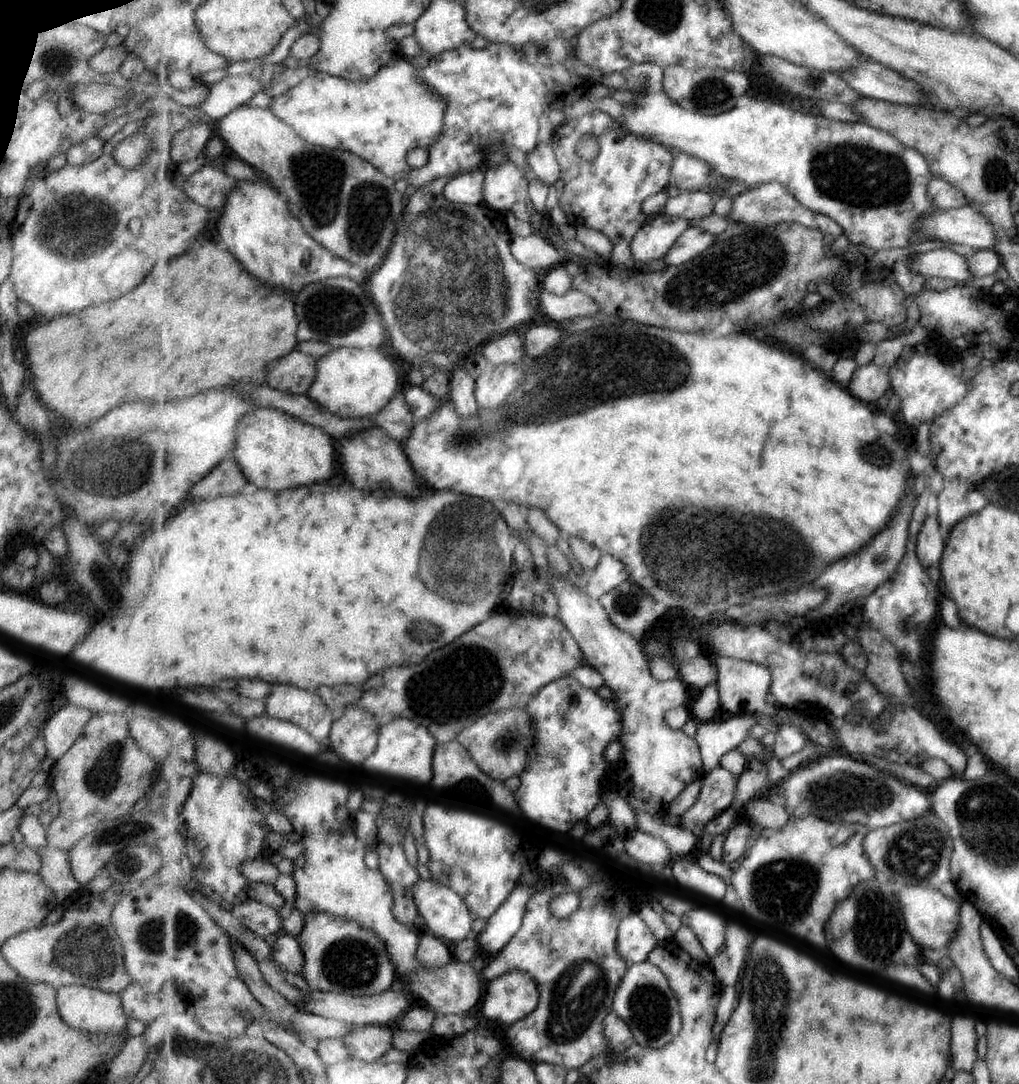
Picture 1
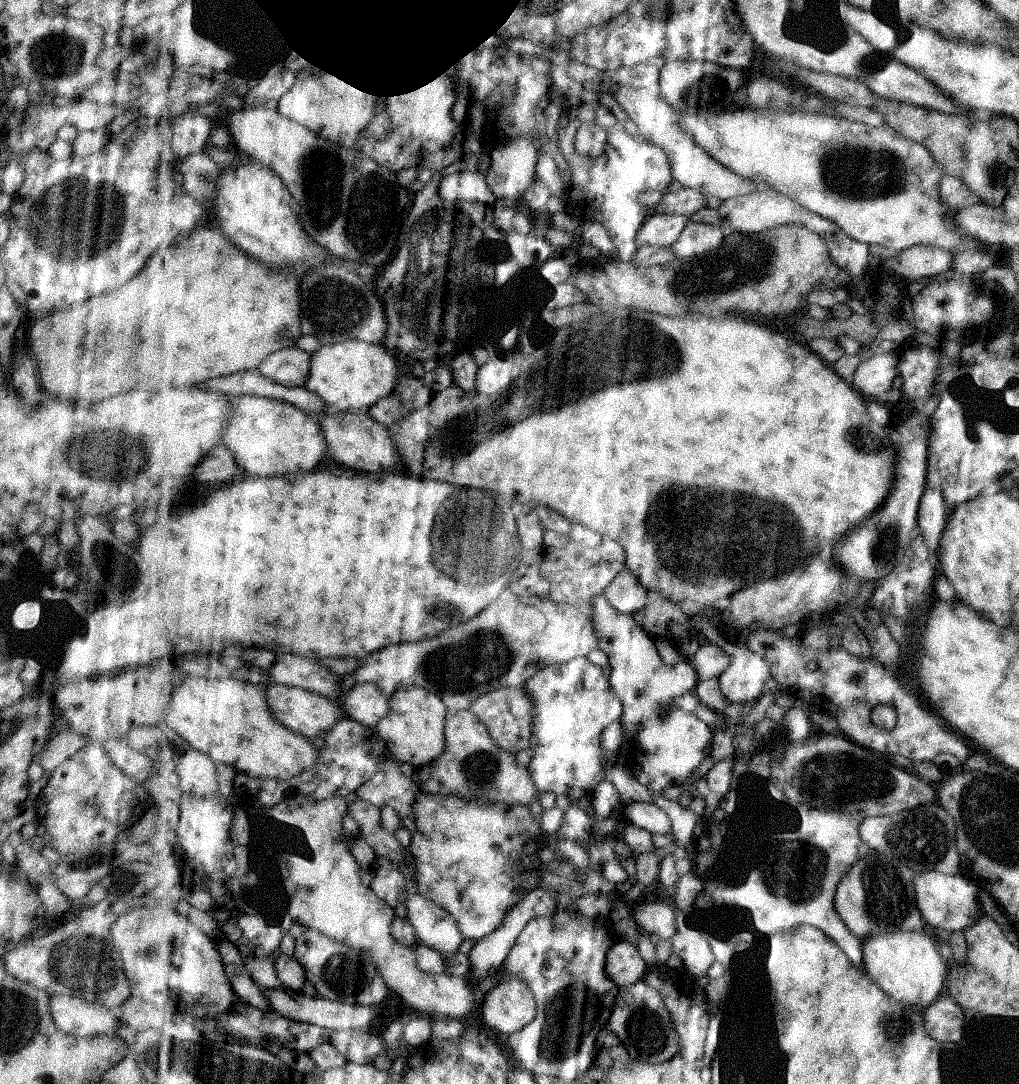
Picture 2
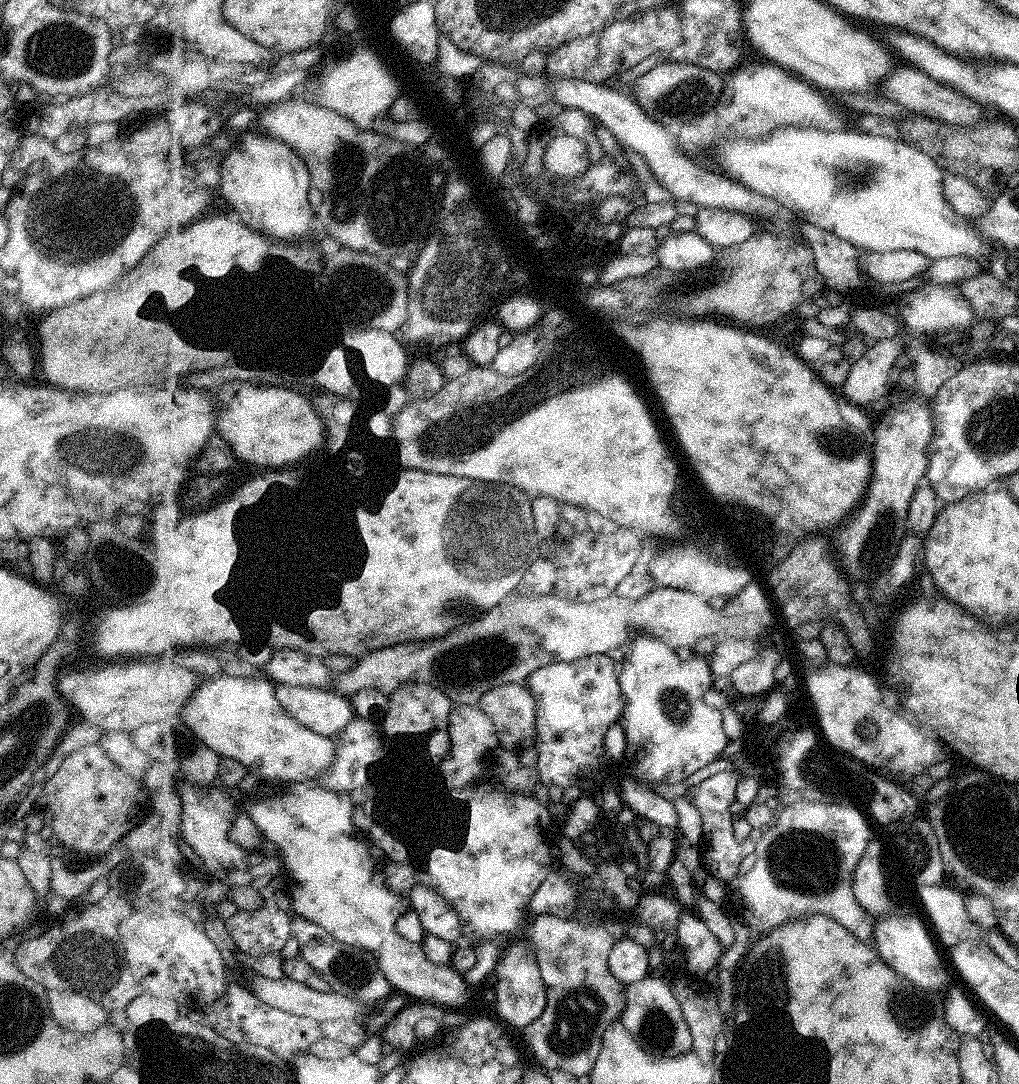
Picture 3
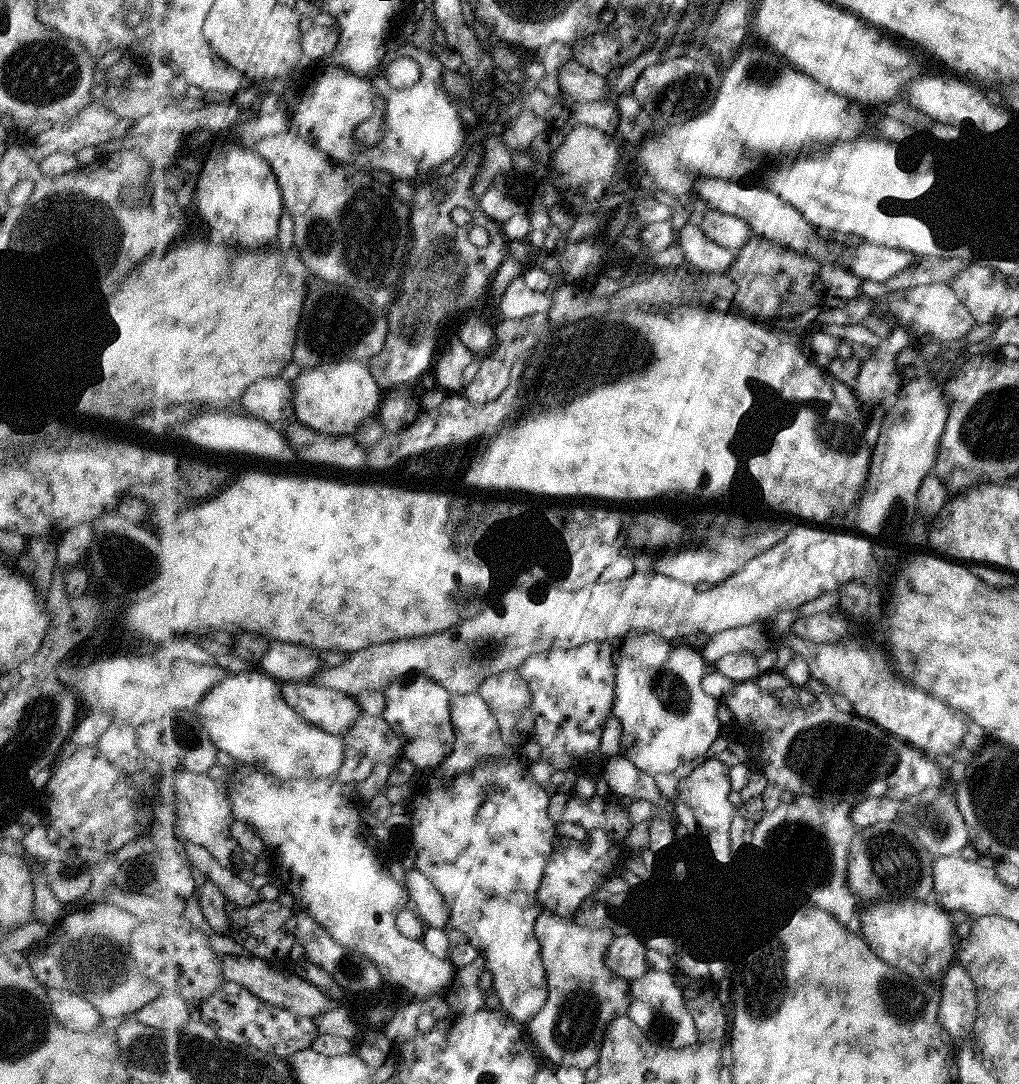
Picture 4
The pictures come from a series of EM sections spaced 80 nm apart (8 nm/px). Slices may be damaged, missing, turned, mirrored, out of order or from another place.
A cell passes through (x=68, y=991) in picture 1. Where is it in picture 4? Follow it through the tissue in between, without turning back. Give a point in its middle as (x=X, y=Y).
(x=71, y=1010)

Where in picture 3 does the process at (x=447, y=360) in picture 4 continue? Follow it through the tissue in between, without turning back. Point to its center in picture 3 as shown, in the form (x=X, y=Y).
(x=482, y=345)

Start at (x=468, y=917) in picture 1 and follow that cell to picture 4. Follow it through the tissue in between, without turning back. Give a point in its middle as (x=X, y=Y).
(x=433, y=905)

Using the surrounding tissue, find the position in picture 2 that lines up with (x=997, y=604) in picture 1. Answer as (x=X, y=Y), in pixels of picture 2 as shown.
(x=999, y=598)

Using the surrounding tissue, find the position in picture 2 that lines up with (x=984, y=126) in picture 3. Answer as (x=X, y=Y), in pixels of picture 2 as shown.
(x=988, y=124)

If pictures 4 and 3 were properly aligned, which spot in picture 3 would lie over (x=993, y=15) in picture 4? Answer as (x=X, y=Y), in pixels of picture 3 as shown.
(x=998, y=18)

